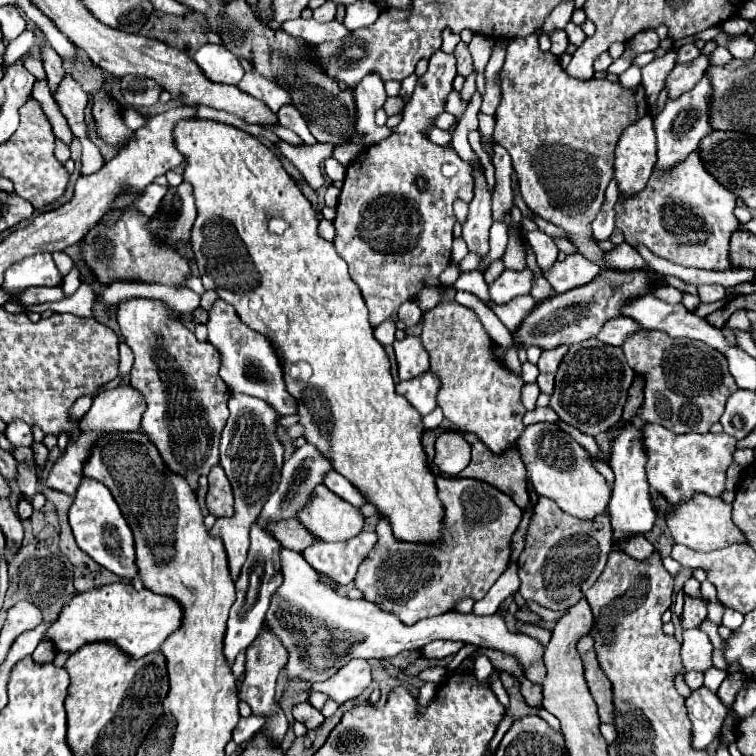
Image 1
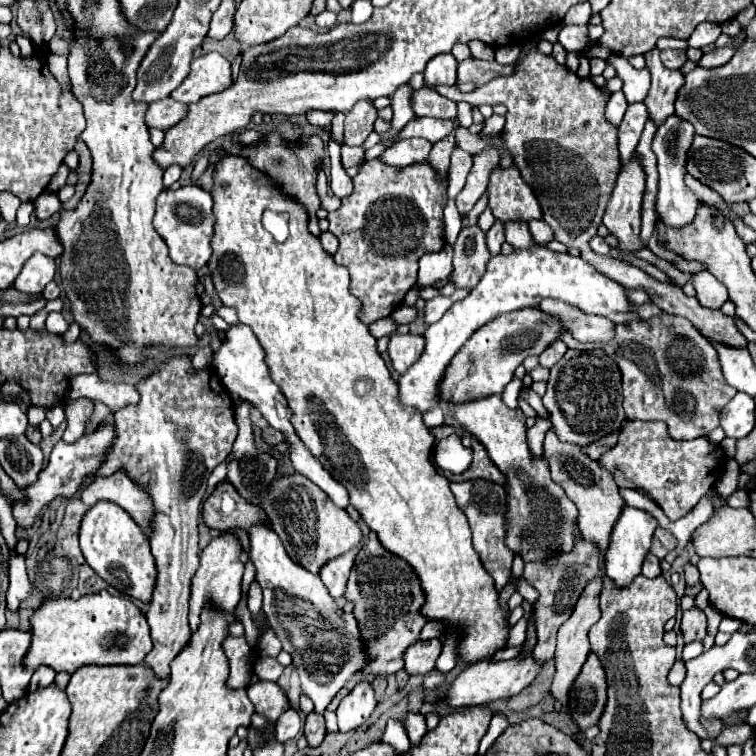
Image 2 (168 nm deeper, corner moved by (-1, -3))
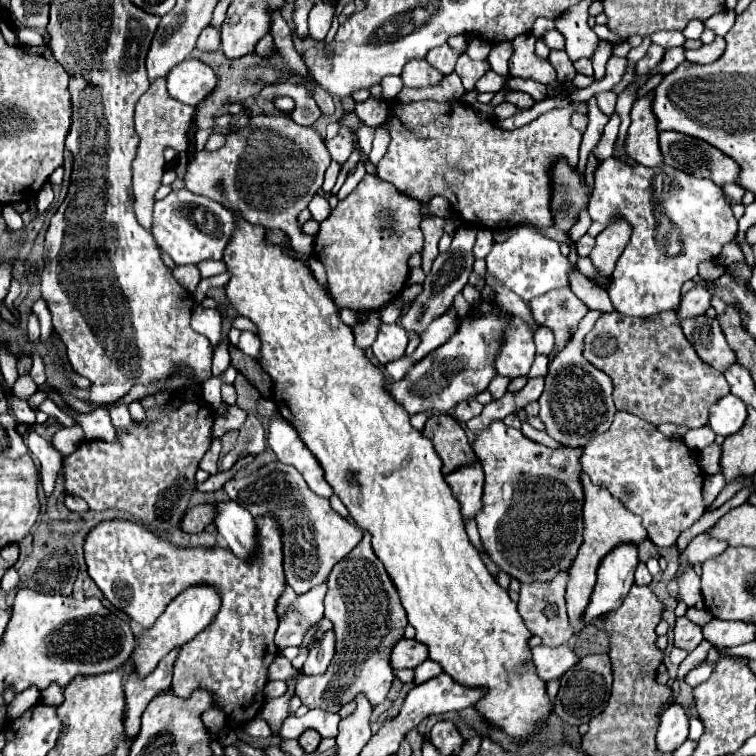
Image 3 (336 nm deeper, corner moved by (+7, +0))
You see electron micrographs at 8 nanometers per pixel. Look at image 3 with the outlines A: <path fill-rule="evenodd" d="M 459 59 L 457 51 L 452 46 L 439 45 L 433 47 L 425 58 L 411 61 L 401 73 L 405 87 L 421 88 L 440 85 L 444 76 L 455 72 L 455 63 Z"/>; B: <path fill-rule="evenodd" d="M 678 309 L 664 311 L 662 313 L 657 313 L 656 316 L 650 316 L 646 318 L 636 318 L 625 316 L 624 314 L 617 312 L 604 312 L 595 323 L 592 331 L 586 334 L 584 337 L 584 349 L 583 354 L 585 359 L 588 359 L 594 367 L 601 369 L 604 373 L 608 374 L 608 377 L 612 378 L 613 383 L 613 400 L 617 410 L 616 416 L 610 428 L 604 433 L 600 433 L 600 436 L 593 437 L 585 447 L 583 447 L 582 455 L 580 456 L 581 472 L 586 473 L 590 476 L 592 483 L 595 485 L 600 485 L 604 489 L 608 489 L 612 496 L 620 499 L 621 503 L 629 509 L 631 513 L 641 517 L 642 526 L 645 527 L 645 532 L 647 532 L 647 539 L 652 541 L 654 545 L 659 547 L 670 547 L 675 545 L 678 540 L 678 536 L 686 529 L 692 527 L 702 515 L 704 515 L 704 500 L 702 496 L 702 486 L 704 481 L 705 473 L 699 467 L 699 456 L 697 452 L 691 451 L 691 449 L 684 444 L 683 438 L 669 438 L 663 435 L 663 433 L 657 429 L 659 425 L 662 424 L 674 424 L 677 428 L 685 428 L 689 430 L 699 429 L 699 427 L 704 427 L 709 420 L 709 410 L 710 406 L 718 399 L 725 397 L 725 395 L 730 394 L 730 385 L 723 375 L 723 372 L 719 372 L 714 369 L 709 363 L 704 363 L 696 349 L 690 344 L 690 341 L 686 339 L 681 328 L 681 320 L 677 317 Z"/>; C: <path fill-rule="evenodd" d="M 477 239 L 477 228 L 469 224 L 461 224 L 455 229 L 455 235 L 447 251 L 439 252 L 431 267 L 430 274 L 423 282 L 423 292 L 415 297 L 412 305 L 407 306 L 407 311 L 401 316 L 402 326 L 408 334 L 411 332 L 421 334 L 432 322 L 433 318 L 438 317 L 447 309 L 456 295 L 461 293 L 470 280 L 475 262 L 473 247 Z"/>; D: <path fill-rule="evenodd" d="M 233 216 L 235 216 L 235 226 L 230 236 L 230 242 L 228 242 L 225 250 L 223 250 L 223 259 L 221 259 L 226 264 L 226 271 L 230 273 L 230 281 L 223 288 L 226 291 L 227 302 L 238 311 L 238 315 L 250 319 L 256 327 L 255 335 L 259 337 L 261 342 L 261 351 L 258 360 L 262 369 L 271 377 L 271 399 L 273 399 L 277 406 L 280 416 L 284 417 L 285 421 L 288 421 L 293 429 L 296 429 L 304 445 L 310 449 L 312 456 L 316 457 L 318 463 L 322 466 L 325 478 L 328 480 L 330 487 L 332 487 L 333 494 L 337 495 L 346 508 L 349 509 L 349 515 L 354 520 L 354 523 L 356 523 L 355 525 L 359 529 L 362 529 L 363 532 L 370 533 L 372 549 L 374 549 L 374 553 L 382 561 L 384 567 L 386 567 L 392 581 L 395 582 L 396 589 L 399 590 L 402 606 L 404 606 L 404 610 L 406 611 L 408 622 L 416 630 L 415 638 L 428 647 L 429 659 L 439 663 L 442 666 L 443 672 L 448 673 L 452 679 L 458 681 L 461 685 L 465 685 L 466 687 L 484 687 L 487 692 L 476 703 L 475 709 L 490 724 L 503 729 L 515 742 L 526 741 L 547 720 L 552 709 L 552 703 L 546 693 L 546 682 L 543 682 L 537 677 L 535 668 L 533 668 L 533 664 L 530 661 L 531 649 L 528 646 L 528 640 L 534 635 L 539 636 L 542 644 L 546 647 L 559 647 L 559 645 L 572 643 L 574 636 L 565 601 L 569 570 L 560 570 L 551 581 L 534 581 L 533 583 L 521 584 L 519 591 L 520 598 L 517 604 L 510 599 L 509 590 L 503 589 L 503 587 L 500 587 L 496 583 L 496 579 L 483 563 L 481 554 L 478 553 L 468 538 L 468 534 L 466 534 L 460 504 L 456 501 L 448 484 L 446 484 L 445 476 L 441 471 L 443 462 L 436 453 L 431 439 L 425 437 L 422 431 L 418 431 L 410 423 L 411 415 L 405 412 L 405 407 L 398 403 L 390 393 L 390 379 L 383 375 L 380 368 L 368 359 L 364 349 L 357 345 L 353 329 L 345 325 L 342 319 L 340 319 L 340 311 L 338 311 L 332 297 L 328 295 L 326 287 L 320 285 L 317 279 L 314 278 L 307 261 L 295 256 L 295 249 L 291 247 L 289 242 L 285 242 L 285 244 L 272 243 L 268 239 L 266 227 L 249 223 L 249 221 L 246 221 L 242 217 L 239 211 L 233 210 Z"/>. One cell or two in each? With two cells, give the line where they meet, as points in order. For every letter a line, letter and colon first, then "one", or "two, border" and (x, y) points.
A: two, border (425, 58), (432, 67), (444, 75)
B: two, border (617, 410), (626, 410), (632, 415), (653, 424), (656, 428)
C: one
D: two, border (517, 604), (517, 612), (523, 620), (524, 626), (532, 635)

